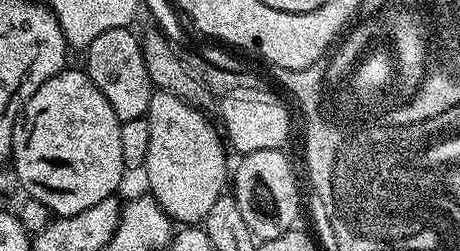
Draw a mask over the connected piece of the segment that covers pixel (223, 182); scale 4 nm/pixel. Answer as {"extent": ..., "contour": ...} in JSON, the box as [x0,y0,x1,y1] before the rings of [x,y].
{"extent":[144,92,228,224],"contour":[[[155,92],[150,101],[150,110],[145,116],[149,129],[148,156],[144,167],[146,182],[150,185],[148,194],[156,199],[163,212],[178,224],[201,223],[208,216],[212,204],[216,204],[216,200],[220,200],[220,196],[228,190],[227,143],[219,127],[215,123],[214,127],[202,114],[205,113],[199,107],[190,105],[175,94]]]}

